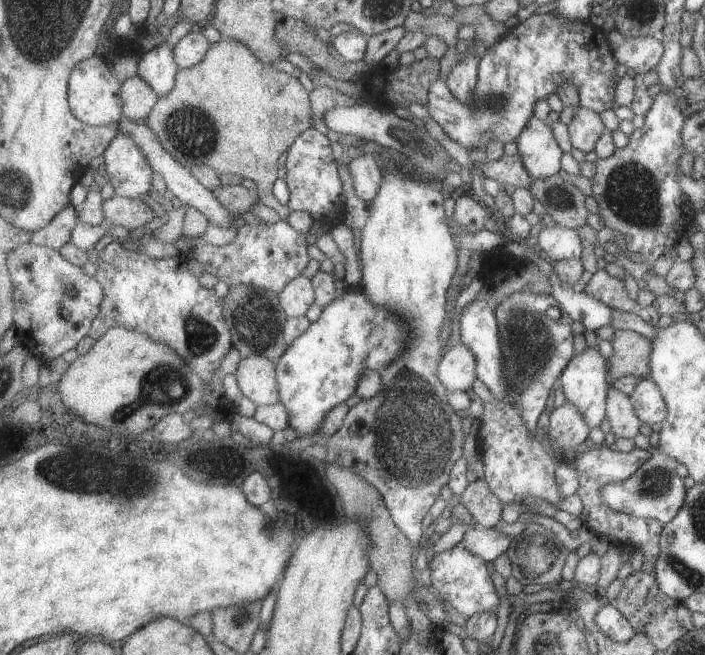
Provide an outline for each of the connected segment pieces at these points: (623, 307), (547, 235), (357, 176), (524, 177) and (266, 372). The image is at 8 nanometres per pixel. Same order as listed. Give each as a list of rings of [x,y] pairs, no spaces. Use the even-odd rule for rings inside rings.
[[[604,269],[596,270],[592,275],[586,276],[587,281],[582,290],[585,294],[592,296],[595,300],[608,305],[610,309],[621,310],[621,312],[633,312],[649,324],[654,326],[660,314],[652,305],[641,308],[636,300],[627,296],[623,281],[609,276]]]
[[[559,225],[540,229],[534,243],[550,262],[579,259],[582,253],[580,240],[574,229]]]
[[[371,153],[361,154],[349,163],[355,193],[365,201],[374,201],[379,194],[382,179],[381,168]]]
[[[502,155],[497,160],[490,160],[487,164],[487,176],[508,189],[527,189],[531,179],[522,167],[520,156]]]
[[[254,354],[242,358],[235,373],[243,394],[253,399],[259,407],[280,402],[277,367],[274,360],[261,354]]]

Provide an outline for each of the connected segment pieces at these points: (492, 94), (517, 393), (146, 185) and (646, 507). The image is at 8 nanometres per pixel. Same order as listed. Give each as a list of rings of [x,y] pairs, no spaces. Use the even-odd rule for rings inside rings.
[[[551,12],[543,13],[543,14],[535,14],[529,16],[526,20],[522,22],[511,21],[508,23],[506,33],[503,37],[501,37],[496,43],[493,43],[488,49],[483,50],[481,54],[481,58],[479,59],[479,74],[477,74],[477,88],[474,92],[473,102],[469,105],[465,105],[456,96],[452,93],[452,89],[449,88],[448,81],[439,79],[435,84],[432,84],[432,88],[430,89],[429,94],[429,104],[427,106],[427,110],[429,115],[436,120],[436,122],[441,125],[447,134],[453,139],[456,140],[461,146],[465,148],[472,149],[473,147],[480,147],[481,144],[487,144],[489,141],[495,140],[499,141],[502,144],[505,142],[512,142],[517,138],[517,135],[520,134],[521,131],[528,124],[528,120],[532,118],[533,114],[533,104],[537,100],[543,100],[547,98],[550,93],[555,93],[557,88],[562,83],[568,83],[569,85],[573,85],[576,88],[577,94],[579,96],[579,106],[584,109],[596,112],[597,114],[601,114],[603,110],[614,109],[616,105],[613,103],[613,95],[615,93],[615,86],[619,81],[619,78],[615,76],[615,59],[612,55],[611,47],[609,46],[608,40],[606,39],[606,34],[602,30],[597,30],[595,26],[591,26],[586,21],[580,21],[577,19],[569,20],[563,18],[561,15],[554,15]]]
[[[521,289],[502,298],[493,308],[499,325],[500,354],[504,369],[504,381],[508,386],[506,402],[520,413],[521,420],[529,433],[535,430],[537,416],[545,408],[551,388],[558,376],[573,357],[572,320],[564,312],[551,318],[549,310],[560,310],[550,294],[533,289]]]
[[[117,136],[104,156],[102,171],[111,182],[115,194],[132,199],[150,194],[155,172],[132,137]]]
[[[657,448],[648,451],[650,455],[633,474],[623,481],[605,484],[600,495],[602,501],[614,511],[646,520],[657,519],[664,525],[676,515],[686,490],[683,478],[675,473],[676,460]]]

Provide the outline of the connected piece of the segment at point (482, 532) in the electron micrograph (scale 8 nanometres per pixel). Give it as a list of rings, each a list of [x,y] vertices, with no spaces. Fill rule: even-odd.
[[[497,527],[468,528],[463,536],[465,546],[486,561],[492,561],[497,555],[505,553],[510,540],[511,537],[502,533]]]

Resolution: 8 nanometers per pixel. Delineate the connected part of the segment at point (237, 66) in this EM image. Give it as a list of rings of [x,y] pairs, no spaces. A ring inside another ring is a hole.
[[[222,36],[220,42],[211,45],[210,51],[198,65],[188,69],[179,68],[175,88],[157,101],[146,122],[173,158],[189,170],[205,165],[219,174],[250,178],[255,182],[264,206],[272,208],[281,219],[288,220],[293,210],[275,198],[273,184],[280,178],[280,160],[285,158],[296,138],[314,126],[310,92],[294,74],[273,70],[255,56],[246,44]]]

